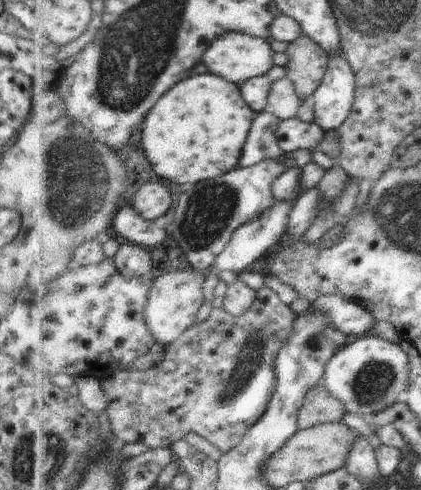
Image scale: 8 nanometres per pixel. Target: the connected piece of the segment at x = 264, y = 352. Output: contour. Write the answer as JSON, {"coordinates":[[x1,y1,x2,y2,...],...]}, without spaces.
{"coordinates":[[264,286,258,291,256,303,248,313,234,316,225,308,214,309,210,319,196,323,178,341,168,346,166,358,154,368,145,372,132,368,119,370,114,377,103,381,116,437,127,443,143,443,149,448,173,448,188,433,195,432,224,454,233,451,269,411,280,385,277,360,294,331,298,317,300,314,292,311,292,307,286,305,274,289]]}

